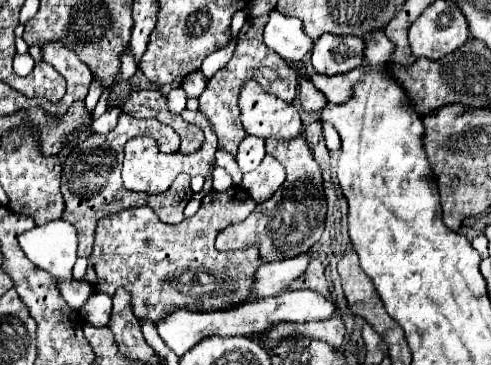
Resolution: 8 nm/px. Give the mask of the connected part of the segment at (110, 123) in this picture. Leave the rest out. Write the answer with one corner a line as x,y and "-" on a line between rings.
111,106
111,108
107,108
105,114
101,114
99,118
93,120
91,128
93,128
93,132
105,134
105,132
109,132
109,130
113,130
117,126
117,118
119,118
119,110
115,106

